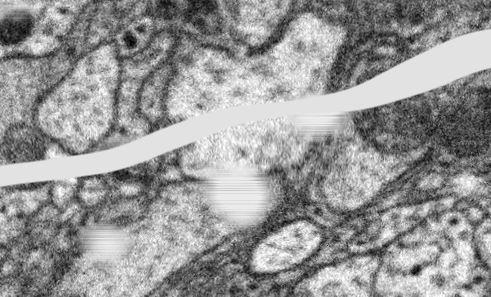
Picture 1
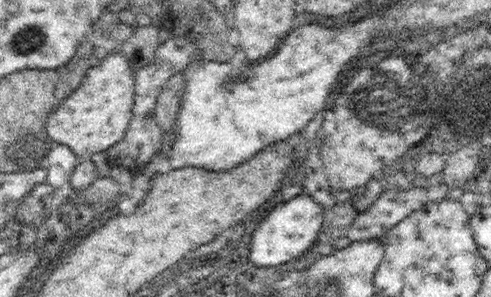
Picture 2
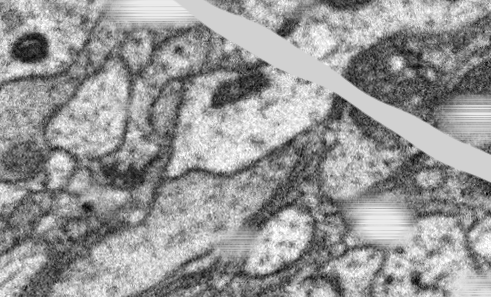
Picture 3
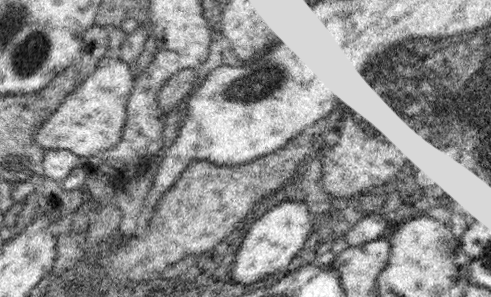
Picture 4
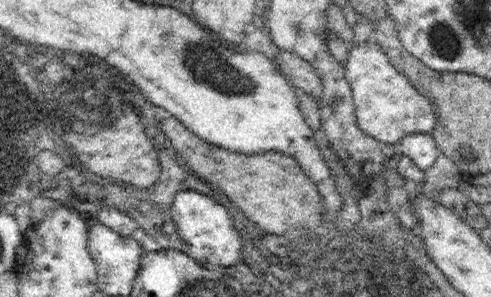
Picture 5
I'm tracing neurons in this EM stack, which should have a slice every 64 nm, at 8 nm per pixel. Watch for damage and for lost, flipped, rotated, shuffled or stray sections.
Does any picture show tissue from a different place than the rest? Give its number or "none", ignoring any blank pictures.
none

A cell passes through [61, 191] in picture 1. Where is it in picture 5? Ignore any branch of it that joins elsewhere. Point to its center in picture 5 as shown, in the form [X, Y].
[421, 149]

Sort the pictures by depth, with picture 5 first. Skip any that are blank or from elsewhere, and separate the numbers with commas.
5, 4, 3, 2, 1

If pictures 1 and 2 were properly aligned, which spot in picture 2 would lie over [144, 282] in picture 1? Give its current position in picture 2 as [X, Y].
[145, 271]

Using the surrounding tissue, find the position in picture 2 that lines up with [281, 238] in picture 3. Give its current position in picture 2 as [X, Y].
[290, 229]

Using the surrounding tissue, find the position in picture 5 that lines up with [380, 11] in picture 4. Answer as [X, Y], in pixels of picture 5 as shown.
[120, 23]

